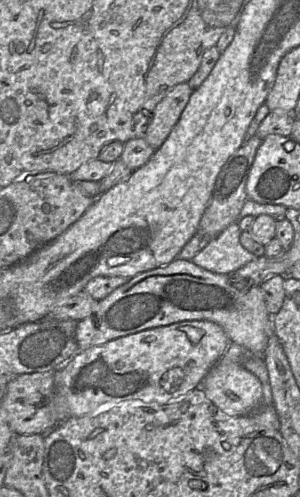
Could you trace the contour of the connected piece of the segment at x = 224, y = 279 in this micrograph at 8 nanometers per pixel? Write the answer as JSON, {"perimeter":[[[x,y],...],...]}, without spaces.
{"perimeter":[[[175,258],[167,265],[135,275],[108,296],[98,301],[95,311],[90,316],[78,321],[76,341],[79,350],[86,350],[142,330],[187,320],[215,322],[224,329],[232,342],[244,346],[254,355],[263,357],[269,337],[273,334],[272,315],[266,308],[264,291],[260,285],[254,285],[247,290],[240,290],[232,285],[229,274],[213,273],[197,266],[192,260]]]}

